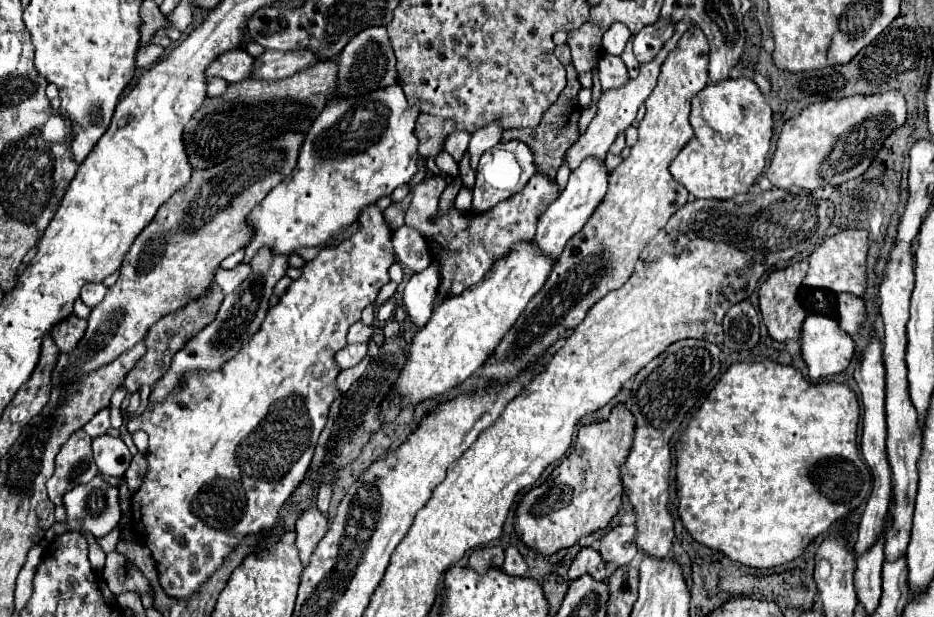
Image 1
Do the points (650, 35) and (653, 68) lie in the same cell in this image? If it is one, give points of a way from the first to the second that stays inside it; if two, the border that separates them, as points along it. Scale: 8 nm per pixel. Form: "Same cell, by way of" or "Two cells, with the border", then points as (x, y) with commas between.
Two cells, with the border (641, 64), (648, 65), (649, 62), (654, 61), (658, 57), (666, 46), (667, 40), (674, 37), (678, 23)

